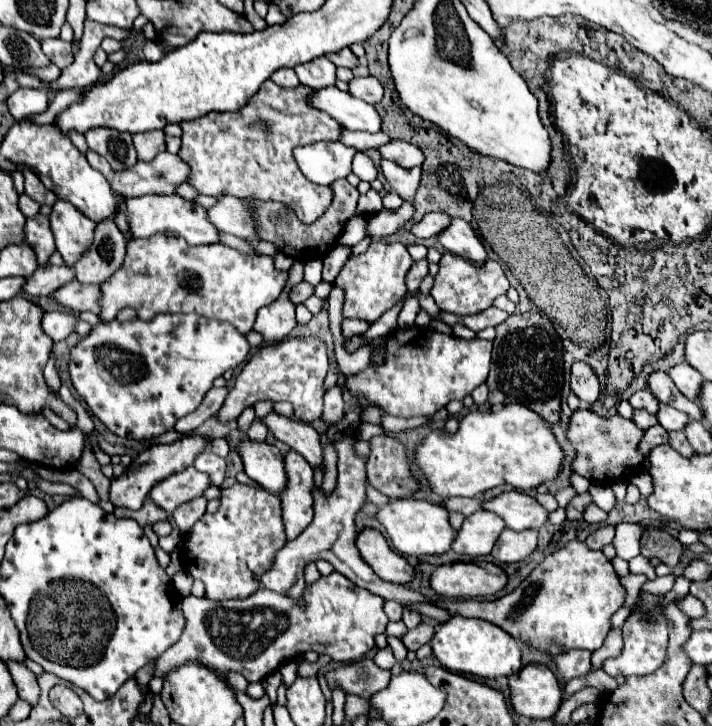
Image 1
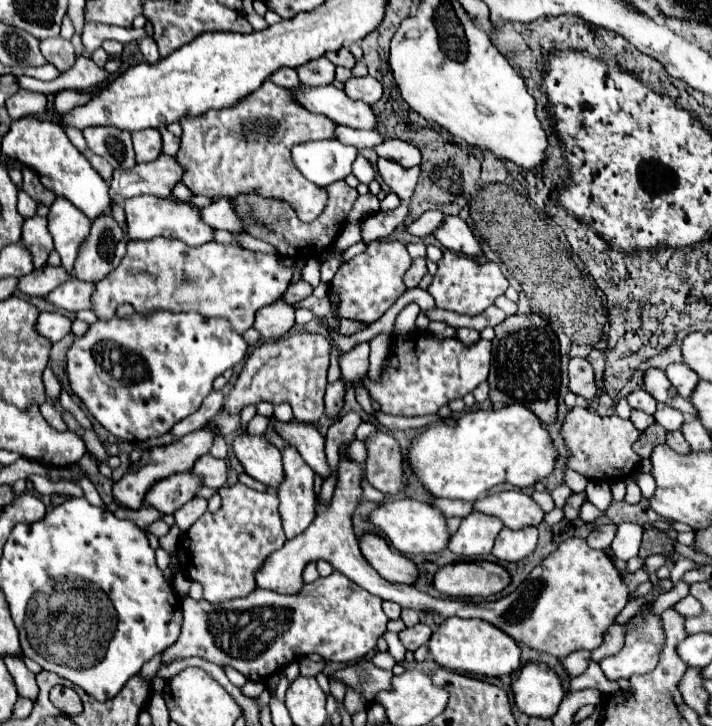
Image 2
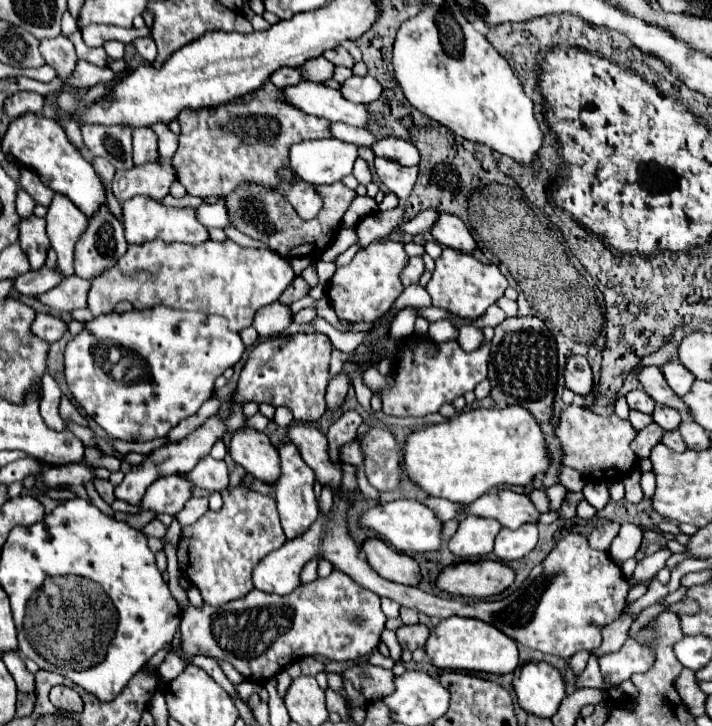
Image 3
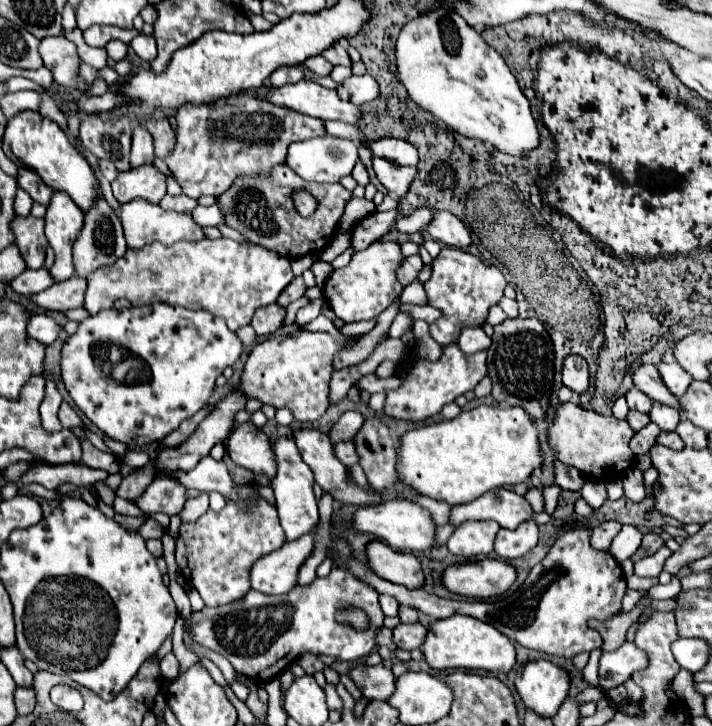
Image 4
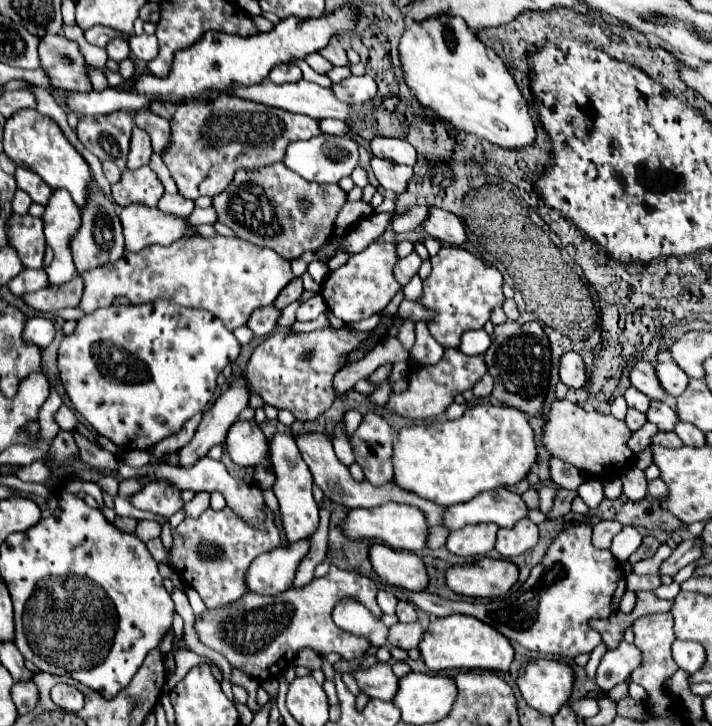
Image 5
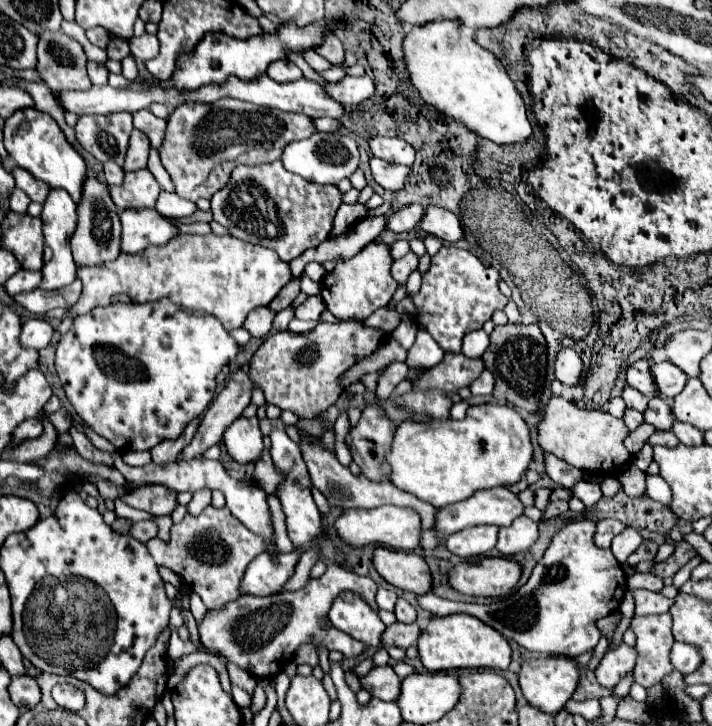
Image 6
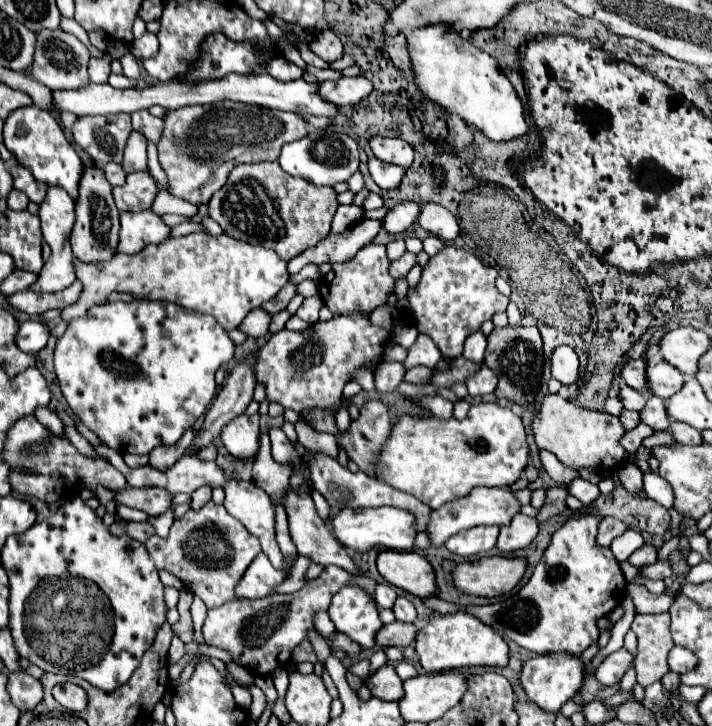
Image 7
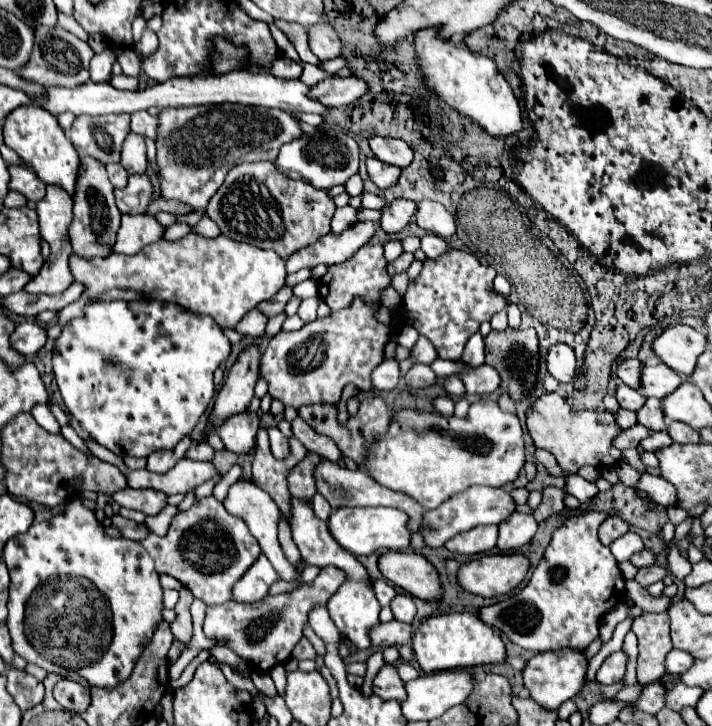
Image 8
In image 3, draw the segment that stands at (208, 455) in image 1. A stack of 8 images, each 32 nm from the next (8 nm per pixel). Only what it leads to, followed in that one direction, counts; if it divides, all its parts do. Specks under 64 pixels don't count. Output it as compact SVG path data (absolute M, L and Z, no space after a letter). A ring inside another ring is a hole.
M204 456L196 468L188 474L184 474L184 478L188 482L192 482L192 486L208 490L208 492L224 492L228 490L228 470L226 470L226 462L222 460L214 460L212 456Z

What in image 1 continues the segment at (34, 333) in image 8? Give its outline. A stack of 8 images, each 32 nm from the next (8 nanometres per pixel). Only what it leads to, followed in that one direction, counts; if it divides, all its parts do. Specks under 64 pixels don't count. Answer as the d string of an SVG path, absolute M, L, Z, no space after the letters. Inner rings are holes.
M44 312L42 314L42 330L54 342L60 342L68 334L72 334L76 320L78 320L76 316L70 316L70 314L64 314L64 312Z

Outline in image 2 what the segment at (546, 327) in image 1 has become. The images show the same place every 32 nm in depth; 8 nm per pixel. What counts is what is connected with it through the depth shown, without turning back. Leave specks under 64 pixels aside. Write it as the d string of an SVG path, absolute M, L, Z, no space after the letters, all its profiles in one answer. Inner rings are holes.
M516 314L496 328L490 362L490 400L494 404L522 404L544 424L556 420L556 398L560 388L560 346L558 338L538 314Z

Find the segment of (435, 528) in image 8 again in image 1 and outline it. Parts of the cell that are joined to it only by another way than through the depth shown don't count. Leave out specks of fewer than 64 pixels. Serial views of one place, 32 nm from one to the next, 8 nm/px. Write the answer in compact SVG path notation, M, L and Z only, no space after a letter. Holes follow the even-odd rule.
M518 490L502 492L490 500L482 500L480 508L498 514L512 530L526 530L526 528L538 530L542 524L548 522L548 512L540 508L534 496Z

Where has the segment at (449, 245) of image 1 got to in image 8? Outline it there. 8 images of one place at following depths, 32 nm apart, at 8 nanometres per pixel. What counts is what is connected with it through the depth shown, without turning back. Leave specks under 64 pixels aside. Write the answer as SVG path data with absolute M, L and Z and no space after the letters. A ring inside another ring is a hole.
M422 200L416 204L414 220L426 232L442 236L442 238L448 238L456 232L454 216L442 204L432 202L432 200Z

